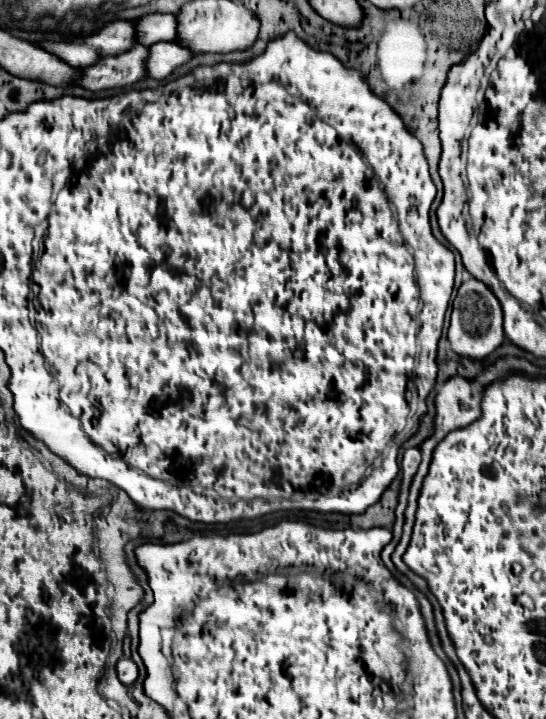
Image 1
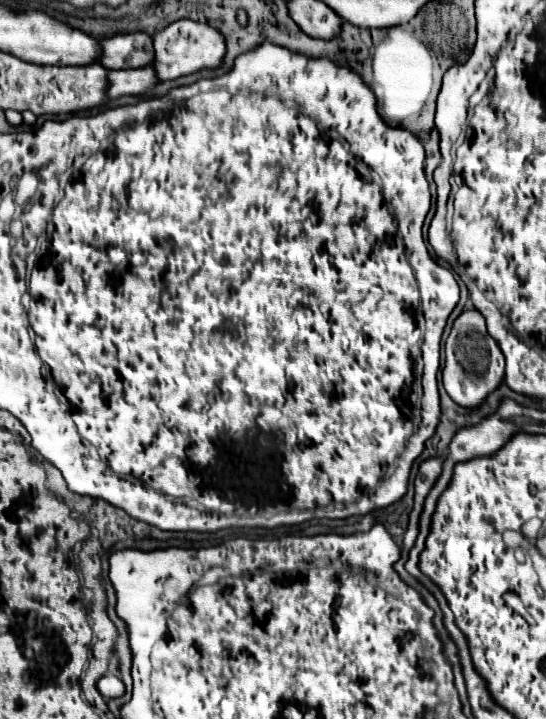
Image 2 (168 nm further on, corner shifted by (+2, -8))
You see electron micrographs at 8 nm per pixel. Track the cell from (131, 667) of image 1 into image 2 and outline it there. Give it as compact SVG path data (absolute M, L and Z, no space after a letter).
M106 674L98 680L98 690L104 698L120 698L124 692L126 692L126 686L124 682L118 678L118 676L112 676L112 674Z

